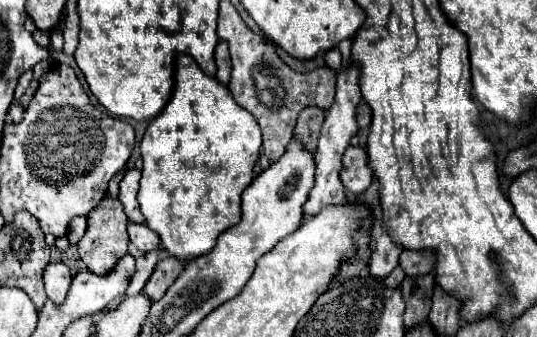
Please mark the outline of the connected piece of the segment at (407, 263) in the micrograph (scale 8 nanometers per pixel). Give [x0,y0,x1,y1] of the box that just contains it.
[401,249,435,275]

